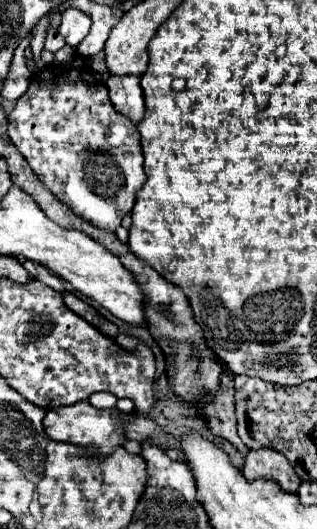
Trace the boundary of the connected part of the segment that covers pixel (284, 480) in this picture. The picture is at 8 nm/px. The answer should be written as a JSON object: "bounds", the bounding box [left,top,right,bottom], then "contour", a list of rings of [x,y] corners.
{"bounds":[243,448,301,492],"contour":[[[261,448],[261,450],[249,450],[243,464],[243,476],[247,480],[255,478],[271,478],[281,484],[281,488],[289,492],[297,492],[301,480],[295,474],[289,460],[273,450],[273,448]]]}

